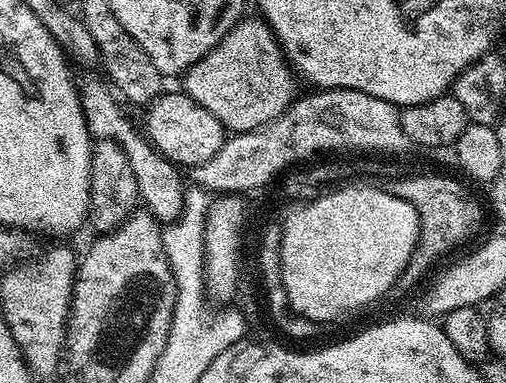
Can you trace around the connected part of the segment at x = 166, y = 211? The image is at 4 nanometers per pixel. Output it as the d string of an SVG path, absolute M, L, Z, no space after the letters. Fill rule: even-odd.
M102 74L99 75L87 75L84 79L80 78L77 83L87 127L95 139L110 137L119 142L129 156L129 165L133 165L133 177L137 177L137 189L142 206L162 224L171 224L181 217L185 205L188 188L185 186L184 172L176 164L170 163L140 128L138 131L131 124L130 117L123 112L124 104L120 96L113 90L111 83Z

